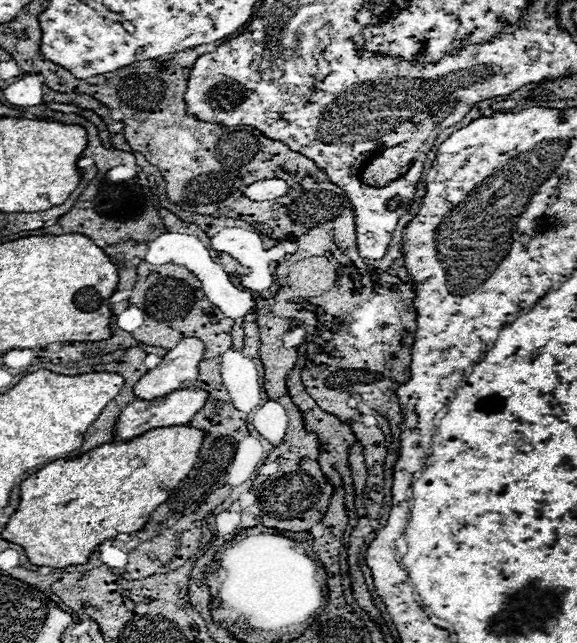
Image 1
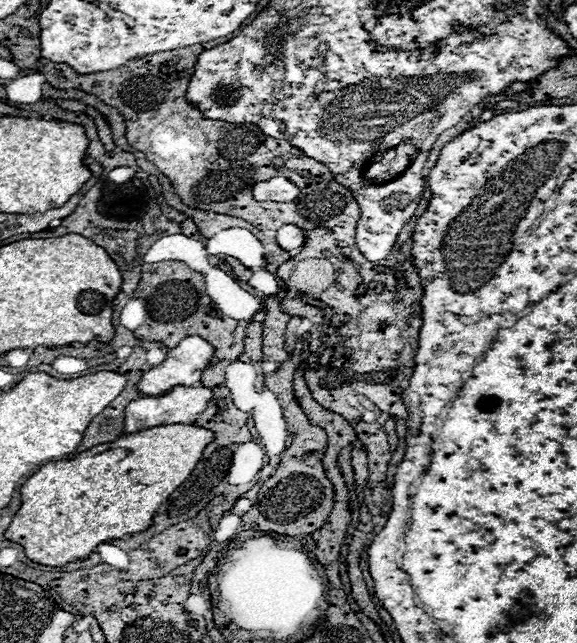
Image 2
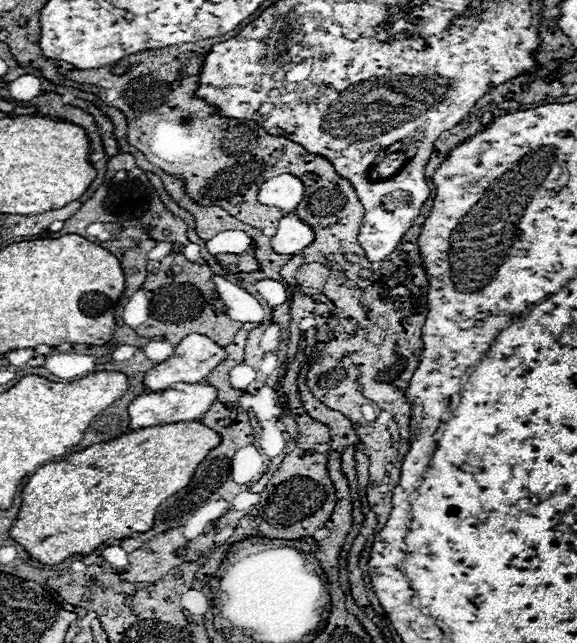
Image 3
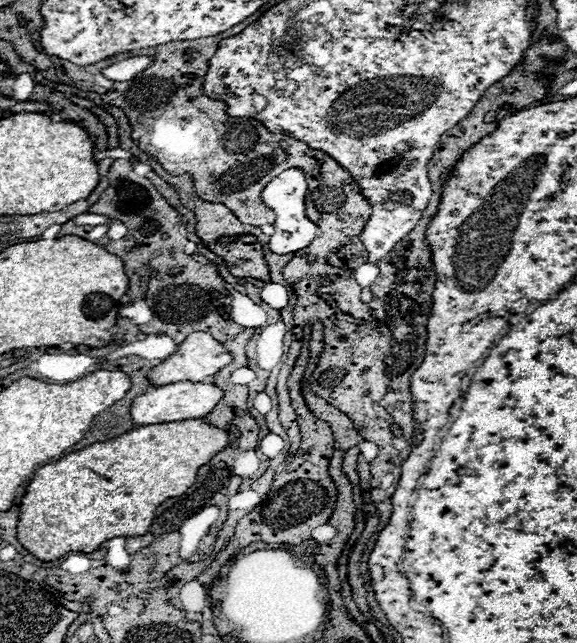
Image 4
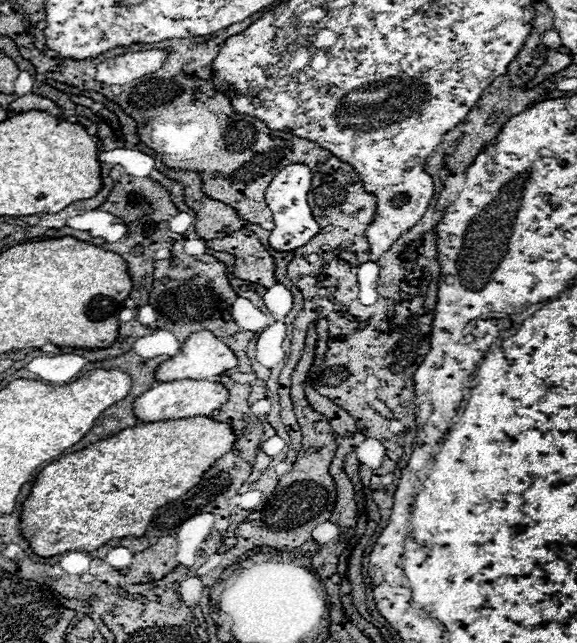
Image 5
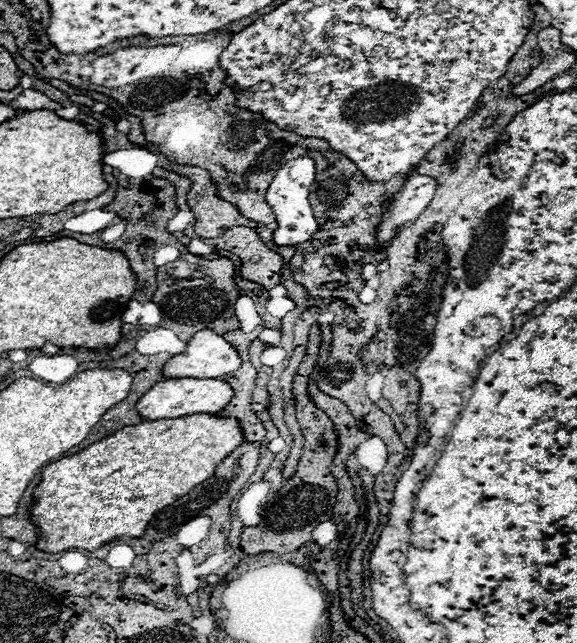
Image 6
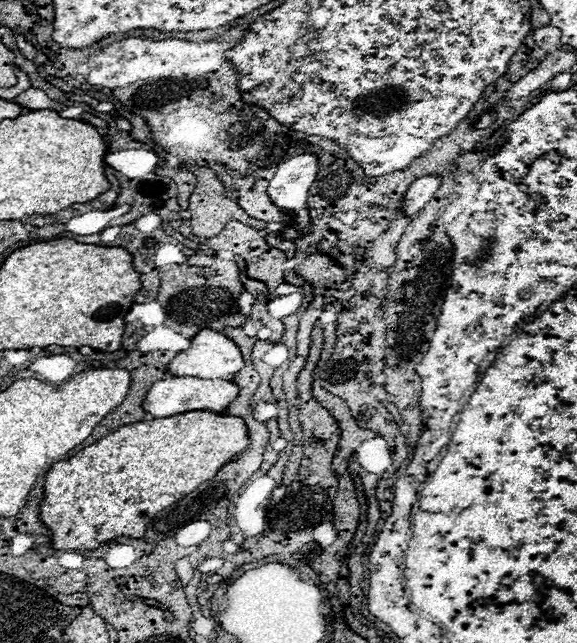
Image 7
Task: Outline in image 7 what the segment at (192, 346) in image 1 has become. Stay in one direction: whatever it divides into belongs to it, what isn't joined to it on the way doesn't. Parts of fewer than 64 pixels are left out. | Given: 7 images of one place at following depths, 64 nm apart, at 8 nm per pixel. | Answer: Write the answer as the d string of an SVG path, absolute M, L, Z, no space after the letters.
M208 328L200 330L192 340L190 340L190 348L176 354L174 360L168 364L168 372L170 376L194 376L194 378L204 378L204 380L232 380L232 376L236 372L240 372L244 368L244 358L238 350L238 346L226 338L224 334L212 332Z

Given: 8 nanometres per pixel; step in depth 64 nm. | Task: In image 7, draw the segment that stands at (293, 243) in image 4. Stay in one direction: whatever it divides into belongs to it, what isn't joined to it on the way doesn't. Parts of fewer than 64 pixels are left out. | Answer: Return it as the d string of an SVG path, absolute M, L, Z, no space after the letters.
M313 153L298 154L288 158L284 164L276 168L274 178L268 184L268 198L276 202L282 210L288 210L296 226L286 226L282 236L288 240L296 240L302 232L308 232L308 206L306 194L314 184L319 170L318 157Z

